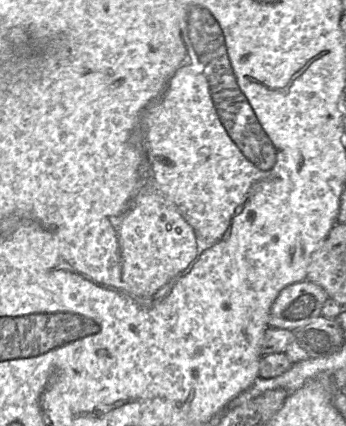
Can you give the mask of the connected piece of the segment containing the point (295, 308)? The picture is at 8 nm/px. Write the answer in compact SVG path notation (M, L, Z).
M308 280L283 288L272 304L269 326L296 330L321 316L324 302L329 298L319 285Z

